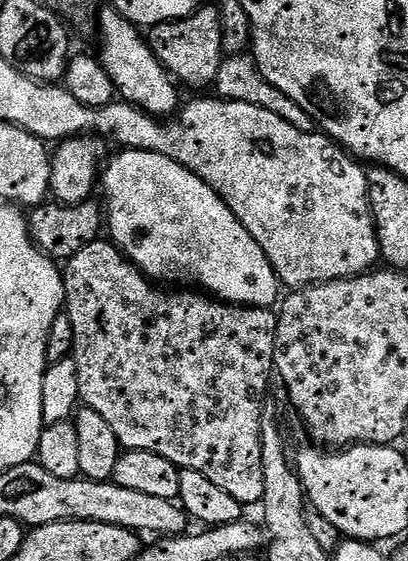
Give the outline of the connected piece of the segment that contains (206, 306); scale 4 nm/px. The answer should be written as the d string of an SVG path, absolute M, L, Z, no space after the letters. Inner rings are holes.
M99 237L92 245L84 245L80 253L65 260L62 284L66 290L64 314L72 321L74 349L72 358L76 361L76 373L80 381L79 400L91 407L116 433L119 448L144 453L160 453L168 457L183 471L195 471L208 477L224 493L236 497L243 505L261 504L264 497L264 467L260 457L260 429L262 428L262 394L266 391L266 378L274 371L274 346L276 345L277 314L269 307L244 307L237 303L224 303L209 294L194 289L163 289L147 279L113 243Z

